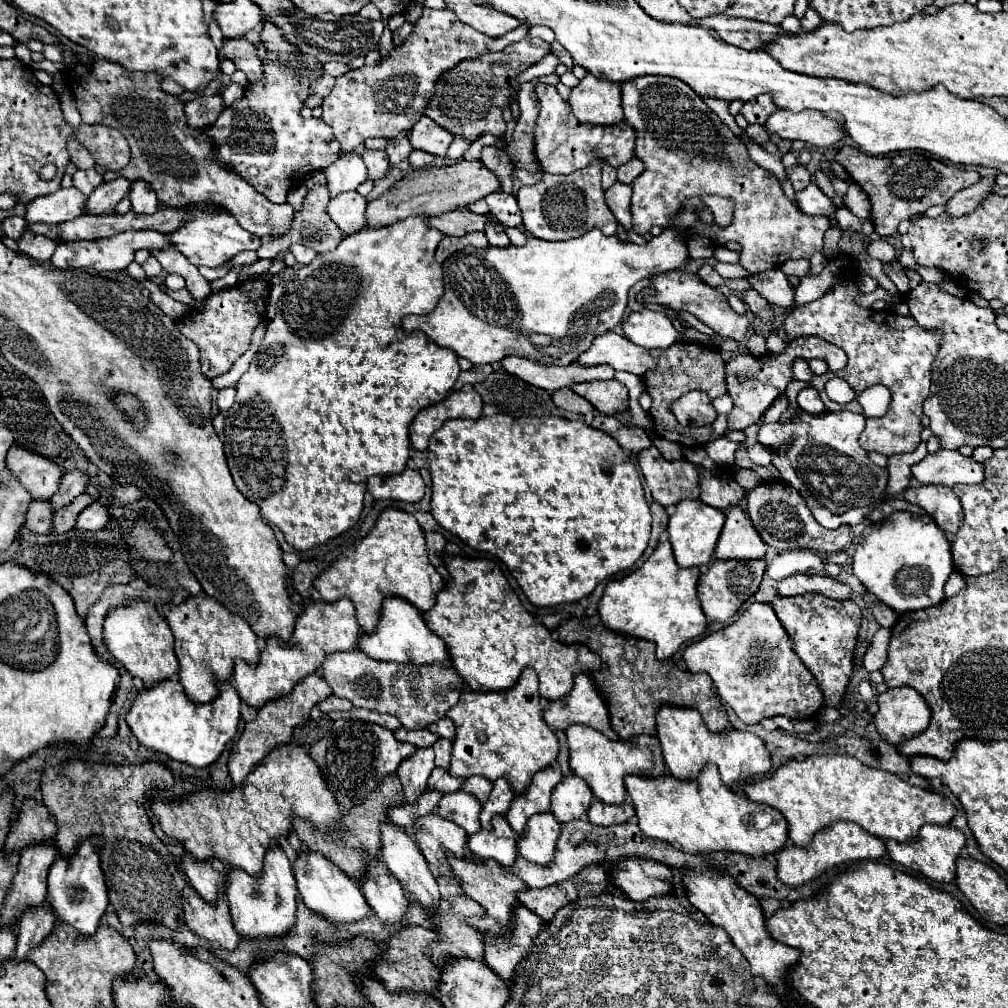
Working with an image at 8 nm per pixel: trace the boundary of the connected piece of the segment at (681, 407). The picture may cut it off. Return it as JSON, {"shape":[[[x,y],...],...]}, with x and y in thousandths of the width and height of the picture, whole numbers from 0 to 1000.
{"shape":[[[684,388],[668,400],[668,410],[676,422],[695,424],[709,418],[709,406],[697,388]]]}

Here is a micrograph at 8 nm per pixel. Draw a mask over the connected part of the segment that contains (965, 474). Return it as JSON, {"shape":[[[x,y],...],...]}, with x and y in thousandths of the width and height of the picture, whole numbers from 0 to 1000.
{"shape":[[[932,445],[930,449],[920,449],[918,455],[904,463],[906,473],[912,479],[924,481],[947,481],[947,479],[973,479],[975,461],[951,447]]]}

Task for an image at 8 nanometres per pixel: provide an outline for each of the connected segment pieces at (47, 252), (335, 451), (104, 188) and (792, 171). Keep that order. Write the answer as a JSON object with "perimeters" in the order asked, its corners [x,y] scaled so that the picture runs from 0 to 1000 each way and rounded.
{"perimeters":[[[[29,227],[23,229],[17,243],[19,243],[21,251],[25,251],[27,255],[33,255],[37,259],[47,259],[53,253],[55,245],[57,245],[57,241],[53,237],[43,235],[43,233],[35,233]]],[[[416,213],[398,217],[384,225],[358,227],[356,231],[344,233],[332,249],[324,253],[314,253],[307,263],[295,267],[293,277],[283,281],[283,291],[275,301],[275,313],[271,314],[271,318],[267,318],[265,332],[257,342],[257,348],[249,358],[247,368],[235,380],[235,400],[233,404],[229,404],[229,408],[223,410],[223,453],[235,485],[247,497],[257,501],[261,517],[275,521],[293,547],[307,547],[311,543],[318,543],[326,535],[332,535],[338,529],[346,527],[356,517],[360,507],[360,493],[364,487],[364,475],[370,471],[394,471],[402,465],[408,447],[404,436],[408,418],[420,404],[439,398],[455,374],[453,352],[447,346],[438,346],[420,330],[404,332],[399,324],[400,314],[406,311],[426,311],[428,307],[432,307],[434,297],[439,293],[439,269],[438,263],[432,259],[432,247],[441,233],[434,227],[428,227],[424,219],[424,213]]],[[[114,178],[108,182],[100,182],[86,197],[82,211],[84,213],[112,213],[116,201],[126,193],[128,180]]],[[[797,164],[783,166],[781,168],[781,174],[783,174],[783,180],[787,182],[787,188],[789,189],[797,189],[805,182],[805,174],[803,174],[803,170]]]]}

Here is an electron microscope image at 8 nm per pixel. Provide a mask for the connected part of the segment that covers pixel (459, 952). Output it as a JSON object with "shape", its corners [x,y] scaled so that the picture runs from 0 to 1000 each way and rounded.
{"shape":[[[447,890],[447,892],[438,892],[438,900],[436,904],[430,904],[430,916],[436,924],[436,934],[428,936],[428,951],[432,953],[432,957],[439,957],[441,949],[447,951],[471,951],[471,953],[479,953],[481,947],[481,934],[479,934],[479,926],[475,922],[471,922],[469,918],[463,916],[465,910],[481,910],[481,902],[471,896],[465,890]]]}

